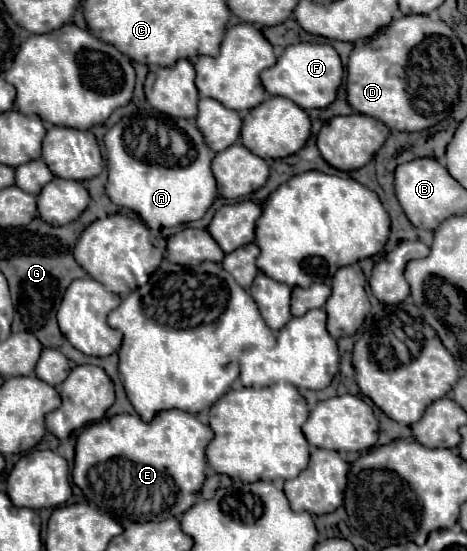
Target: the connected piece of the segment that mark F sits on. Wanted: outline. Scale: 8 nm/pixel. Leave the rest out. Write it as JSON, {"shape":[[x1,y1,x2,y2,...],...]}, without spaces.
{"shape":[[310,42,288,46,284,54,278,58,278,62,260,74,260,80,268,94,290,98,304,110,330,106,336,100,336,94,342,86,342,78,344,66,338,52,330,44,310,44]]}

